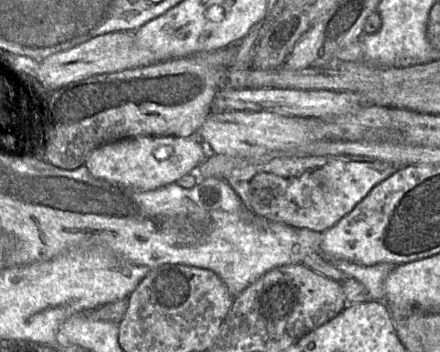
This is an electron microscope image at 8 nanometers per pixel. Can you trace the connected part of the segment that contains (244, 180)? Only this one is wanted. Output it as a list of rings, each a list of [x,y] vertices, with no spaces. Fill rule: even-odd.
[[[320,156],[276,158],[265,164],[235,169],[222,180],[234,190],[244,207],[252,214],[292,228],[323,233],[351,212],[373,187],[404,167],[407,166],[383,160],[357,162]]]

